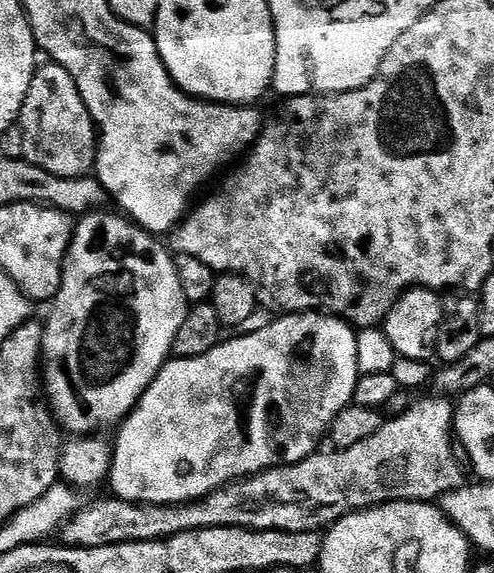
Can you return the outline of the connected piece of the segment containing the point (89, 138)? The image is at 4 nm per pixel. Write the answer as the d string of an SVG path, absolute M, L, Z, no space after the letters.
M44 63L39 66L30 83L30 91L26 91L26 99L22 103L22 111L18 124L22 131L22 139L26 139L24 160L42 167L42 171L50 171L50 175L59 177L86 177L95 170L98 152L98 130L82 95L78 91L78 83L61 65Z

